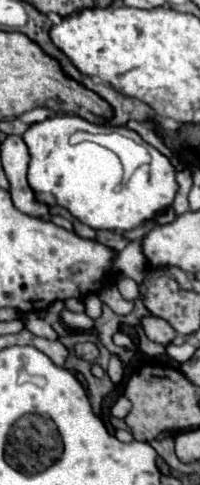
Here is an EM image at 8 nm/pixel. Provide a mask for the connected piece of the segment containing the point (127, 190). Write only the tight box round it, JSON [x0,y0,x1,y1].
[22,115,178,231]

